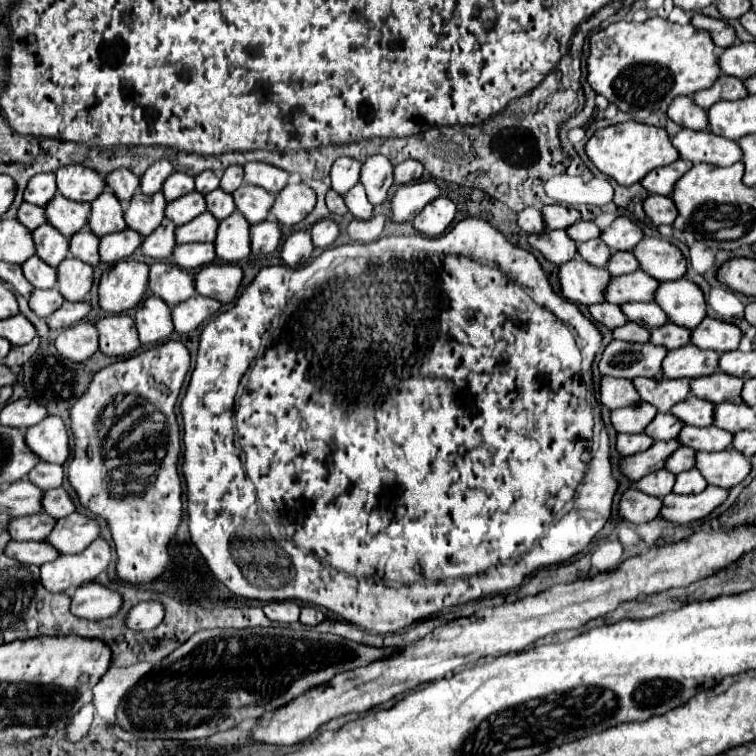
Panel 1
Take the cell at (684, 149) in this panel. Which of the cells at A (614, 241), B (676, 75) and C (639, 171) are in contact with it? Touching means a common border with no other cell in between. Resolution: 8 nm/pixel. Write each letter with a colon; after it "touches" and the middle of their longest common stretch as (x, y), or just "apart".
A: apart
B: apart
C: touches (675, 148)

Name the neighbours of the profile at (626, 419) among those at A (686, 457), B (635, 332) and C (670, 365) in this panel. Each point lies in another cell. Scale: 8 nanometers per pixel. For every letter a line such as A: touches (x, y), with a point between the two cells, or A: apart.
A: apart
B: apart
C: apart

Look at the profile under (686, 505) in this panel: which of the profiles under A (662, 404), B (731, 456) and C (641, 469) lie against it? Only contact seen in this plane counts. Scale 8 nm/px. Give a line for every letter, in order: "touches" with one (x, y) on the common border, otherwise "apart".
A: apart
B: touches (718, 486)
C: apart

